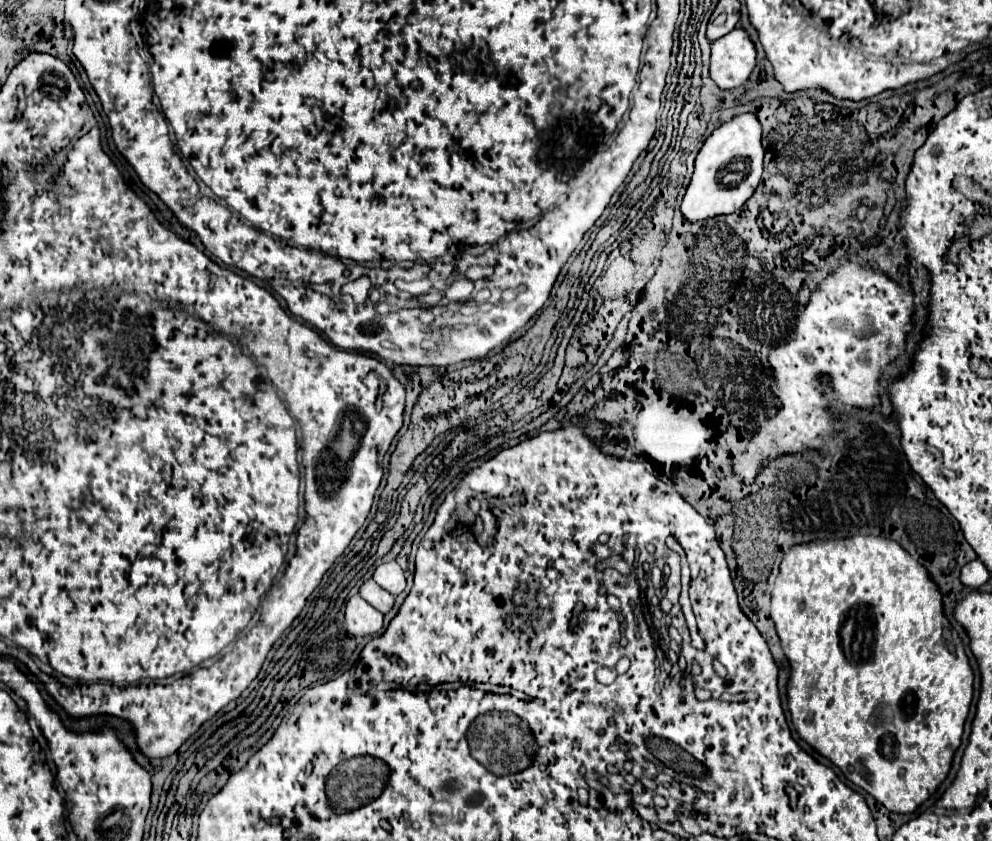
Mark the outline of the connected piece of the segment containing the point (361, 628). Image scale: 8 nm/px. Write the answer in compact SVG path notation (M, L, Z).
M358 594L346 604L346 630L352 636L372 636L382 630L382 612L370 606Z

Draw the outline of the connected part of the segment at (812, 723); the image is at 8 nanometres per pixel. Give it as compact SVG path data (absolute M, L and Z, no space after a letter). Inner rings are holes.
M852 536L846 540L822 540L822 544L802 544L794 546L786 552L780 574L776 578L772 590L772 620L776 624L776 632L780 638L780 646L784 656L790 662L790 678L788 678L788 710L792 716L794 730L798 736L808 742L818 754L828 758L834 766L838 766L846 780L854 786L860 786L870 796L876 798L886 810L894 814L910 814L922 802L926 802L944 778L950 772L952 756L962 740L964 720L972 702L972 682L974 674L964 654L962 640L954 632L948 618L942 614L942 596L936 584L930 580L926 568L918 564L904 548L898 548L894 540L886 540L880 536Z

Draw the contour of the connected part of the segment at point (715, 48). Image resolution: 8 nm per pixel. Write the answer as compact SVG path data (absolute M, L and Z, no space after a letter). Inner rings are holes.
M734 28L728 36L712 42L710 78L720 90L742 86L756 64L756 48L742 28Z

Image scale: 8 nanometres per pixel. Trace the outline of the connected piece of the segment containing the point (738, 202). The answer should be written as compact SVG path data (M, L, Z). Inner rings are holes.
M754 114L734 116L724 126L716 128L700 148L694 174L686 188L684 200L680 204L680 212L686 222L694 224L700 220L708 220L720 214L736 212L756 190L762 176L762 126Z

